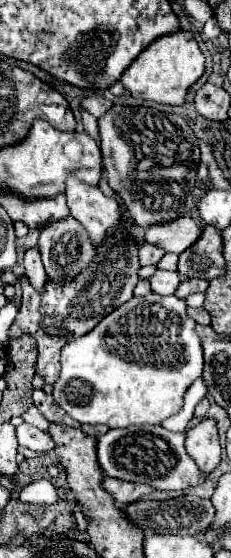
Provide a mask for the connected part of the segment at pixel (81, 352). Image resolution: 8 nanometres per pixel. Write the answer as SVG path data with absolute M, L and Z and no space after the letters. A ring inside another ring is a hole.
M149 292L147 296L135 296L131 298L131 302L125 302L123 306L119 306L119 310L113 310L109 316L105 316L91 332L83 334L81 338L69 342L67 346L63 346L63 352L61 352L61 374L59 374L59 380L55 382L55 390L53 390L53 398L55 402L71 416L75 418L77 422L81 424L105 424L109 428L125 428L125 426L131 426L131 424L159 424L161 420L177 414L183 406L183 394L187 392L187 388L195 382L195 378L201 376L203 372L203 350L201 350L201 342L199 342L199 336L195 334L195 320L187 314L187 306L181 298L177 296L161 296L161 294L155 294L155 292ZM125 358L165 358L165 362L171 362L171 364L153 364L153 362L131 362L131 360L125 360Z

